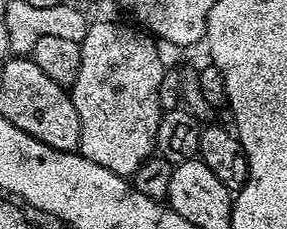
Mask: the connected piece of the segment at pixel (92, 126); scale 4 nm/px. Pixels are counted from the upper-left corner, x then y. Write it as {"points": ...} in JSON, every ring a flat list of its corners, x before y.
{"points":[[94,21,80,43,80,75,69,90,80,115,78,149,82,156,125,178,155,156,157,127,164,112,158,94,162,89,162,57,154,46,155,38,139,32,114,21]]}

